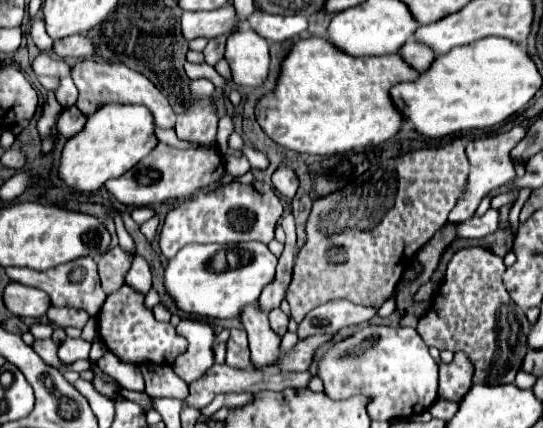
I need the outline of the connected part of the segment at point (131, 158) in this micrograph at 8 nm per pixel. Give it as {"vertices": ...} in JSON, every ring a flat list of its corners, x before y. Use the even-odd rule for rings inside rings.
{"vertices":[[105,104,95,114,87,116,85,128,67,140,59,176,79,192,95,192,107,180,123,176,139,160,143,160,157,146,153,114,141,104]]}

